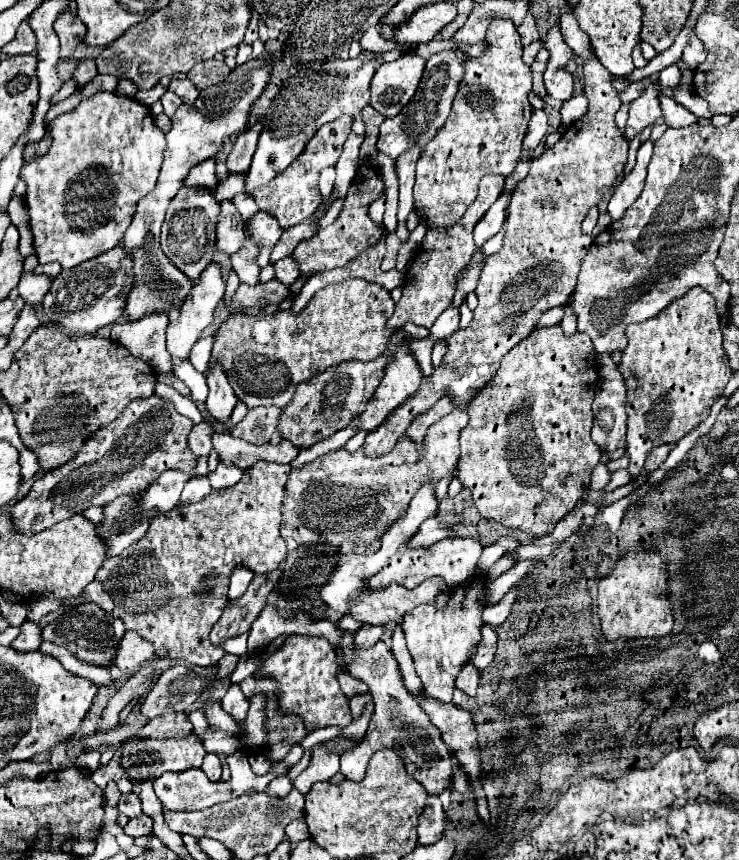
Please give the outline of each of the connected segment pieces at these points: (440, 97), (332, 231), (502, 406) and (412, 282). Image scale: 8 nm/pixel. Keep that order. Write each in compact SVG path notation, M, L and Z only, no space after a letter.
M438 52L426 62L424 76L420 80L418 92L412 96L410 104L402 108L402 112L394 118L382 122L379 128L379 139L376 144L378 153L383 153L392 158L398 158L410 146L424 148L428 140L432 140L450 116L450 106L454 100L454 92L458 92L458 76L462 76L462 60L468 56L462 52Z
M361 166L358 176L354 179L348 194L346 194L346 202L344 208L338 216L338 220L326 228L320 228L320 234L316 234L312 240L302 242L296 252L294 258L300 264L300 274L318 274L322 270L332 270L332 268L340 268L346 266L354 256L358 256L362 250L372 248L378 244L378 240L382 238L382 228L378 224L374 224L368 216L368 204L376 198L380 198L384 194L384 182L378 176L377 171L370 167Z
M558 324L538 328L502 358L494 380L470 404L466 410L470 422L460 436L462 454L456 476L472 492L474 506L484 518L520 528L530 536L544 536L552 524L556 526L582 500L592 470L600 462L600 448L590 438L592 400L598 390L594 358L590 336L582 332L564 336Z
M484 176L480 180L480 190L478 190L478 198L474 200L474 204L470 204L470 208L464 212L464 216L446 228L428 228L418 254L414 256L406 278L404 278L404 294L402 300L396 304L394 316L388 320L390 328L398 330L402 328L406 322L414 322L418 326L424 328L432 328L432 324L436 322L436 318L452 304L454 292L456 292L456 276L460 270L464 270L472 258L472 254L476 252L474 246L474 238L472 238L472 230L474 226L480 222L480 218L488 212L488 208L498 200L498 196L504 190L504 180L502 176Z

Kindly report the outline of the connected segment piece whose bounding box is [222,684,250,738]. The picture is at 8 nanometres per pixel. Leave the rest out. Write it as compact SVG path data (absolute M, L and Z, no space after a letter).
M238 684L228 686L226 696L224 696L224 700L222 700L222 710L224 710L226 714L230 714L230 716L238 722L238 732L236 732L238 738L246 734L246 732L244 732L244 722L246 722L248 708L250 708L250 702L244 698L240 686L238 686Z

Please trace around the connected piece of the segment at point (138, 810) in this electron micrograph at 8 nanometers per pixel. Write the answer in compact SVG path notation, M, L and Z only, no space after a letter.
M134 792L126 794L126 796L120 796L120 802L118 802L118 812L120 814L126 814L128 818L134 818L142 813L141 801Z

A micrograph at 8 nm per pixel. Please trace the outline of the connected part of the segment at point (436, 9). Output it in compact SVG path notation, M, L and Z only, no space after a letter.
M444 2L444 4L430 4L426 8L420 8L410 22L402 24L396 32L396 42L402 44L422 44L430 42L446 24L450 24L456 18L456 4Z

